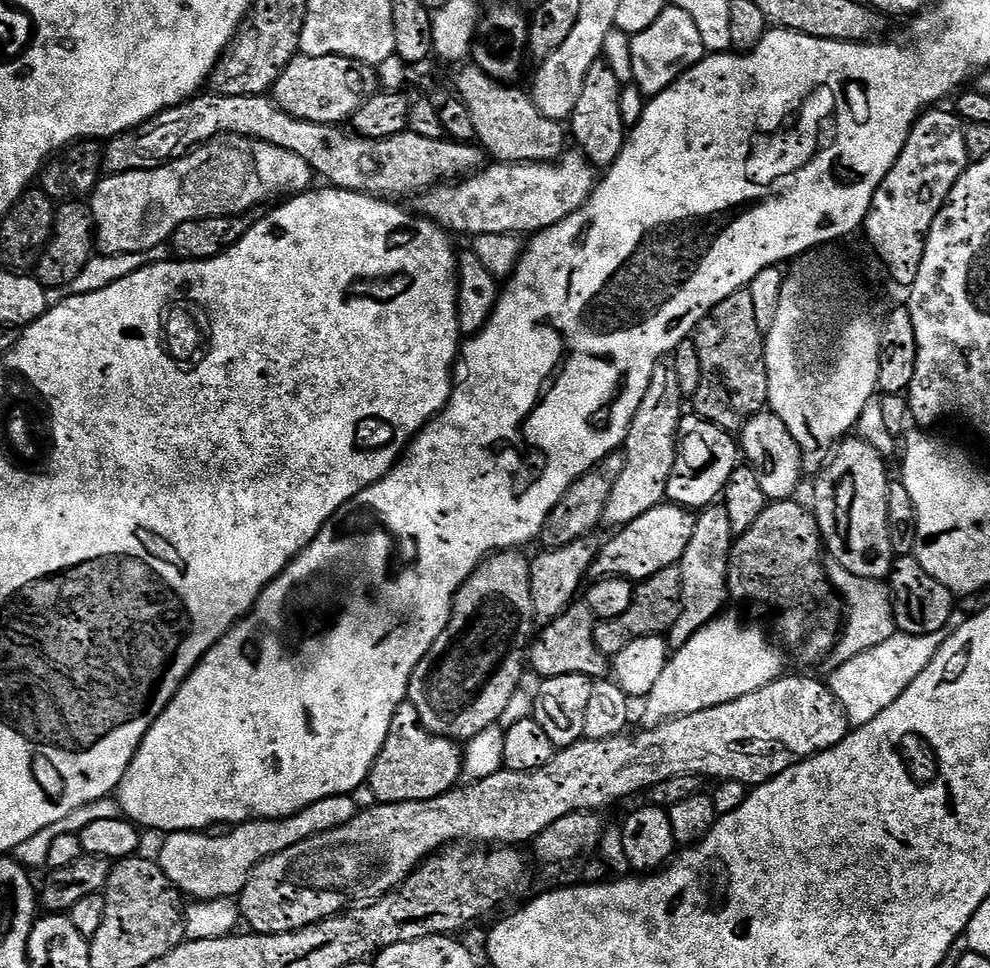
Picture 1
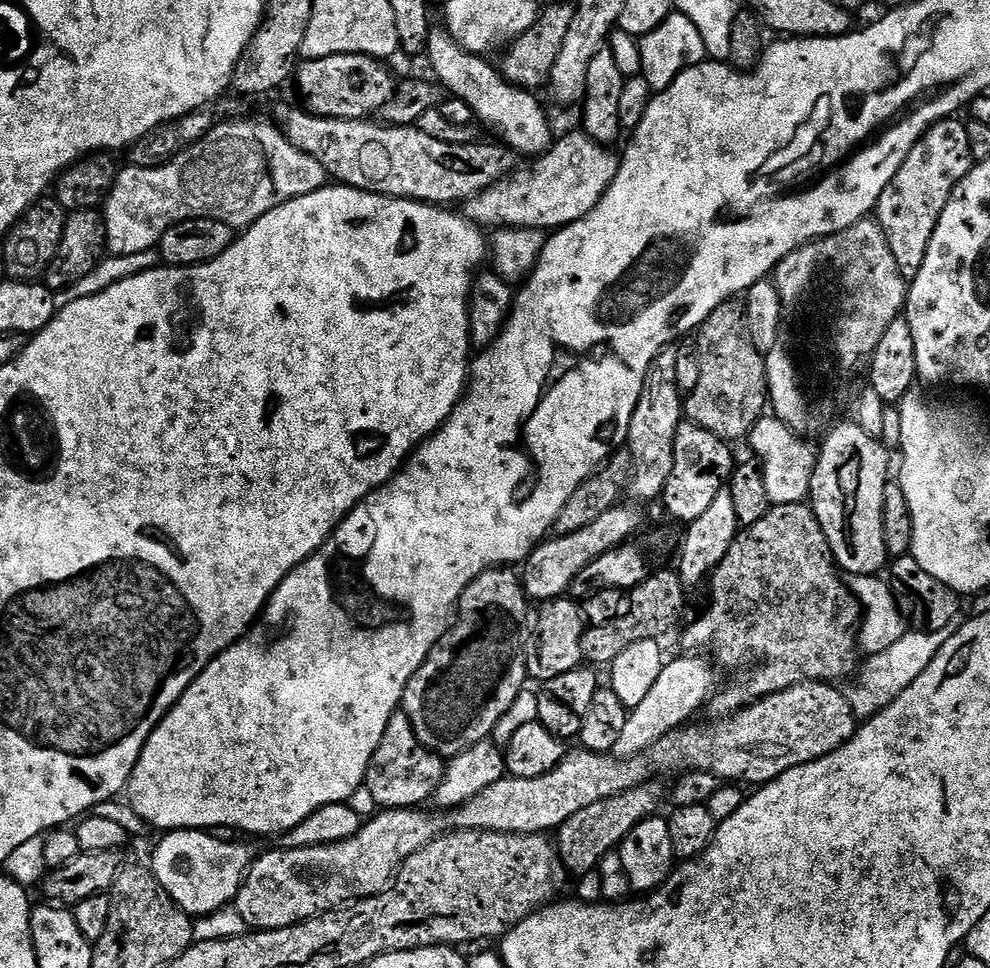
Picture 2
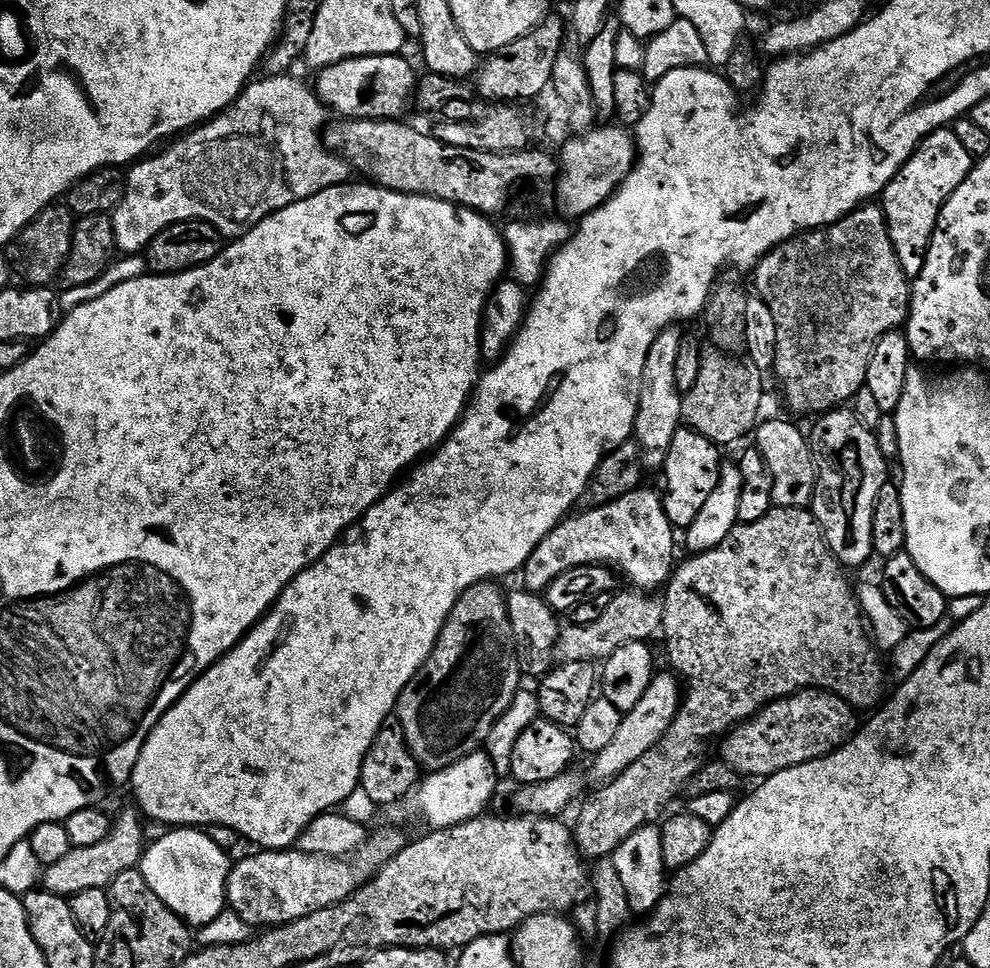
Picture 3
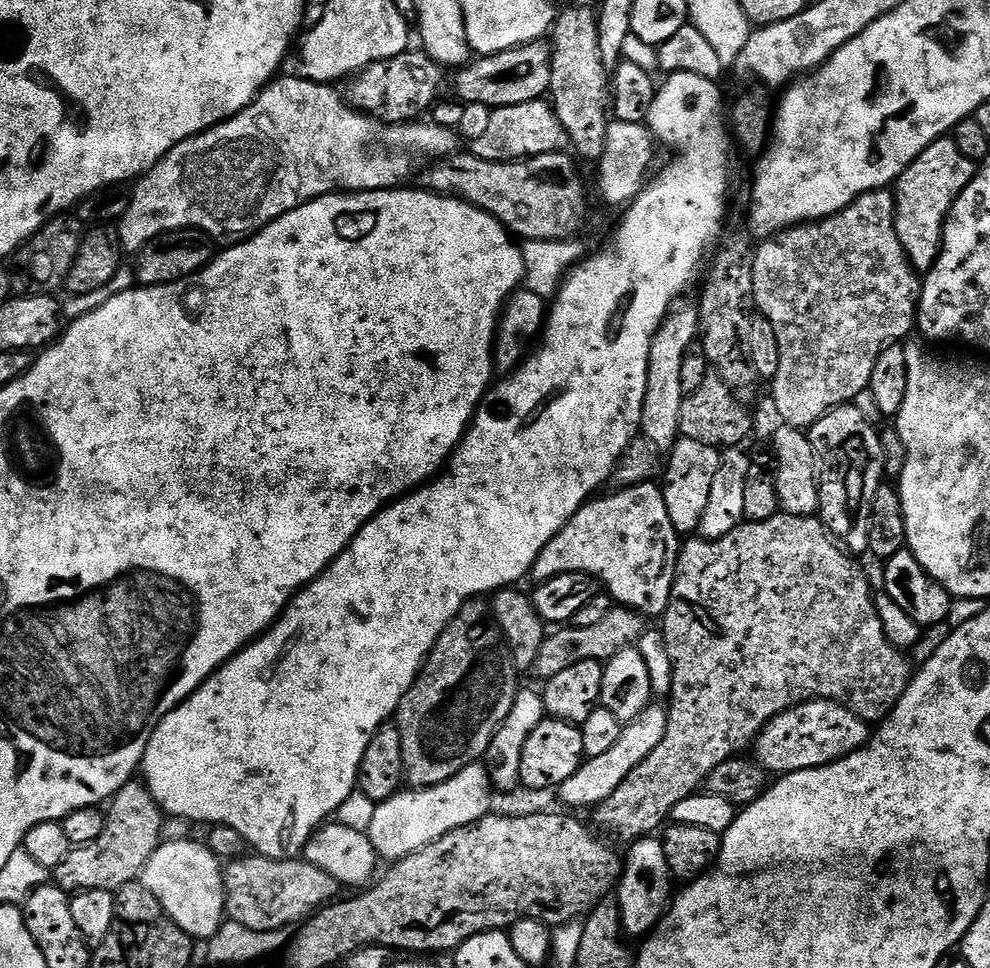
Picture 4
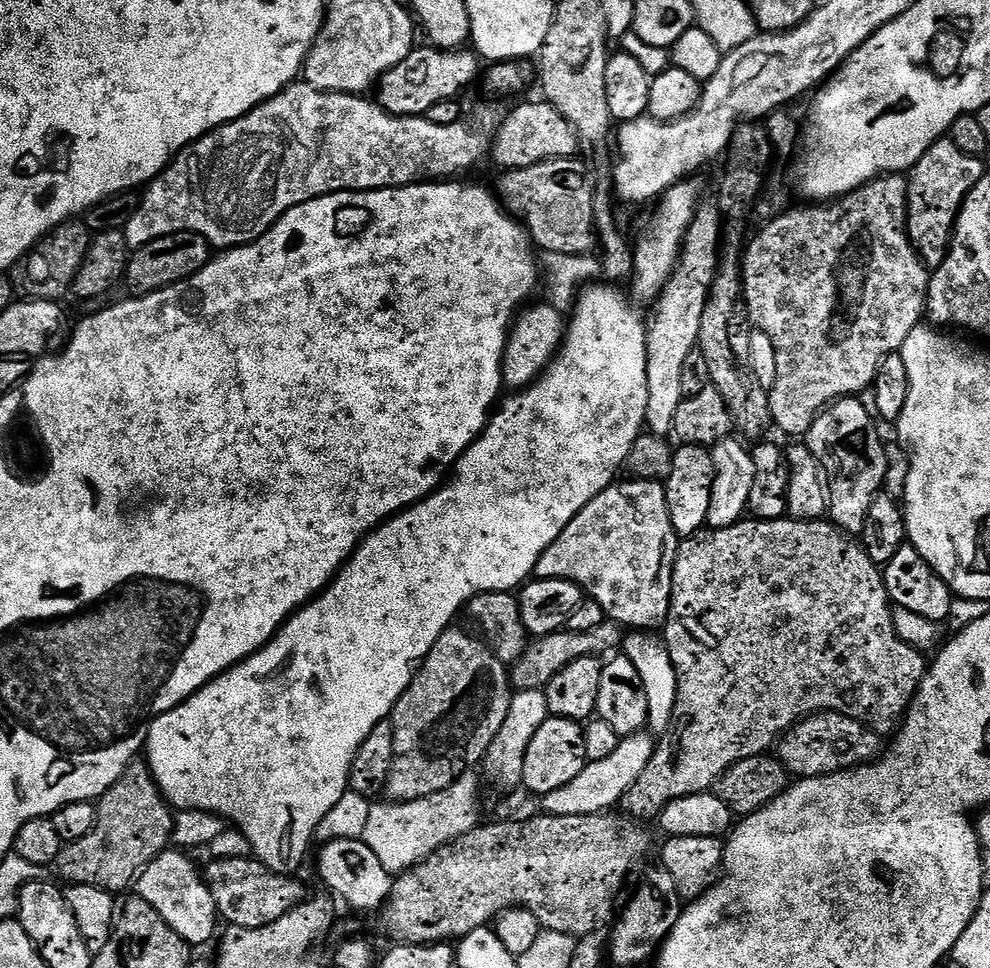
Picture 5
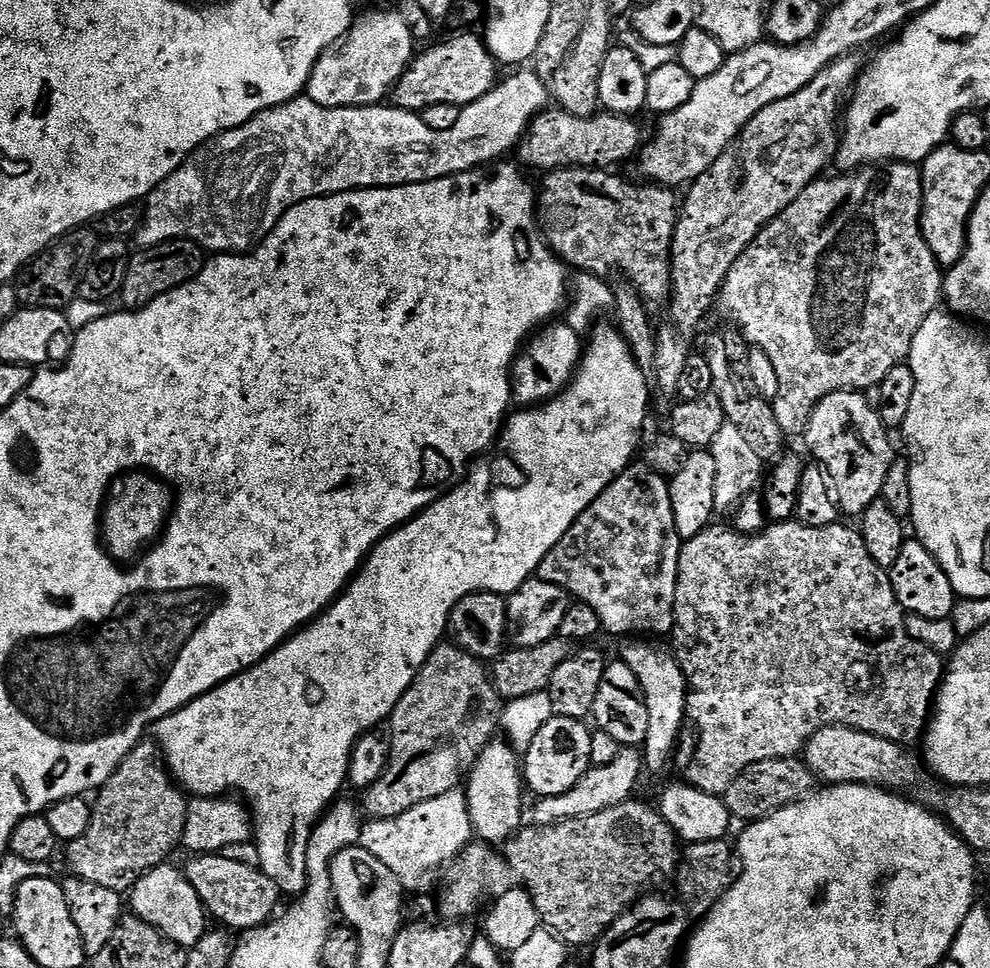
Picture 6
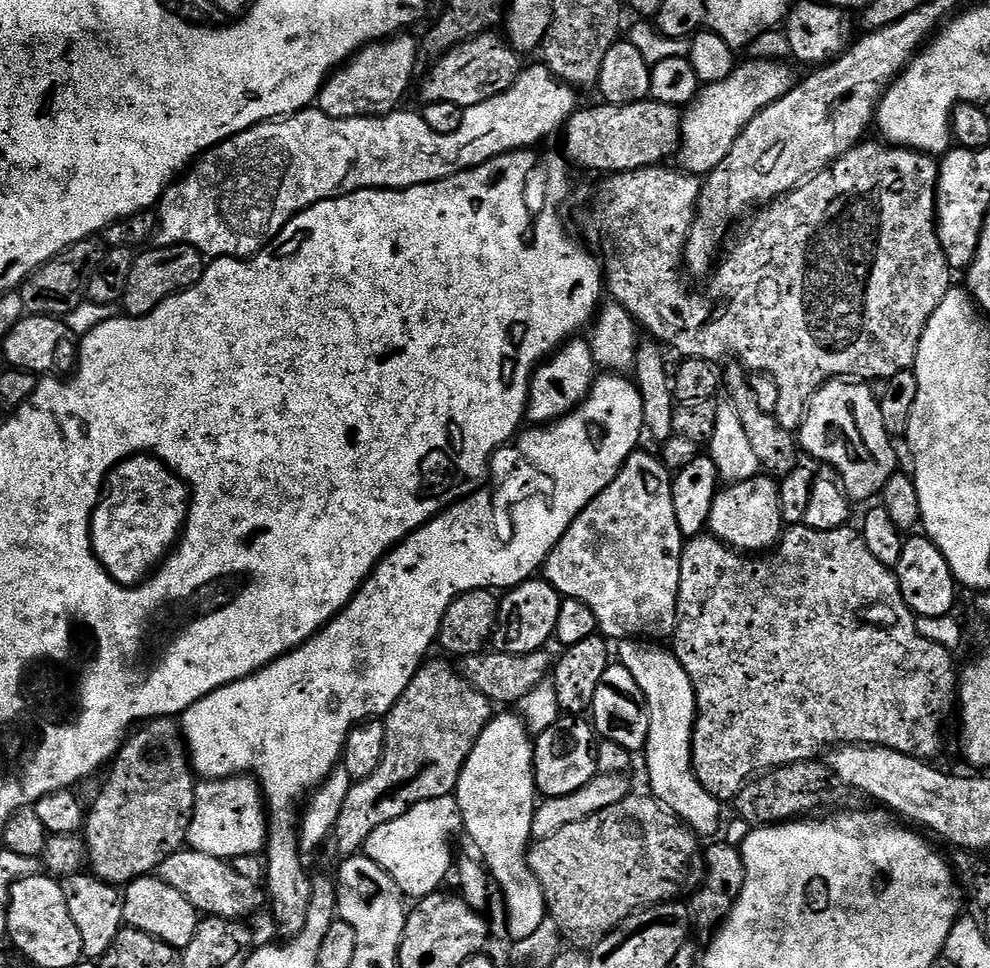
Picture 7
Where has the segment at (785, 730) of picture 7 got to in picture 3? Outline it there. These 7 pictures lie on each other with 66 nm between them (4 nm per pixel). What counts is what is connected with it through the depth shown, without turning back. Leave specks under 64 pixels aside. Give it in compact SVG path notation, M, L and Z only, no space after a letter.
M773 506L770 514L766 514L766 518L758 518L758 522L737 523L736 528L730 530L730 534L717 548L711 548L708 552L692 554L689 557L685 564L683 561L677 567L672 574L672 579L666 585L668 596L666 595L664 627L662 629L663 639L668 639L668 660L672 663L673 668L671 671L682 677L687 688L686 695L680 705L680 713L676 716L668 733L646 754L642 754L642 758L638 758L638 762L634 762L634 766L630 766L621 776L614 777L611 782L600 786L600 789L592 797L589 795L583 801L585 804L584 809L580 812L580 825L575 825L574 835L576 845L580 847L580 855L584 857L585 861L597 862L604 857L611 857L618 850L618 846L622 846L622 842L626 842L626 838L630 838L630 834L634 834L634 830L655 825L669 811L667 808L679 798L680 792L682 796L690 781L704 767L706 763L704 755L708 752L708 743L715 736L717 738L727 736L733 728L739 728L741 724L745 724L753 716L757 716L765 704L773 704L775 700L785 700L788 696L794 696L801 690L833 692L835 696L841 696L846 703L852 705L853 709L856 710L861 710L860 708L876 710L885 703L886 693L889 691L888 680L884 677L884 664L880 661L882 659L881 653L878 651L864 619L864 611L857 596L857 589L854 584L848 581L849 573L840 563L838 557L830 550L824 537L824 531L820 528L820 523L816 521L815 516L808 508L777 508Z

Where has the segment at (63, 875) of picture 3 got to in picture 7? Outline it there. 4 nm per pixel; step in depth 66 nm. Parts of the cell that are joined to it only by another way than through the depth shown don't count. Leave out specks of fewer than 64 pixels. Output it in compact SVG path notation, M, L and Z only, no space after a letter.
M153 718L136 731L120 745L112 773L87 809L82 829L91 875L117 886L153 873L170 854L181 851L194 814L197 781L177 721Z

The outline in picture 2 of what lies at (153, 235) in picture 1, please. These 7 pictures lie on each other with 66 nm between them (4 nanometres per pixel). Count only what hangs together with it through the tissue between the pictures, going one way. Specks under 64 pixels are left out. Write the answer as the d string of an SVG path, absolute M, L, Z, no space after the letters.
M232 120L229 124L217 123L198 143L188 145L184 151L176 153L166 164L160 164L157 168L124 166L124 168L121 167L117 171L114 186L108 191L108 198L102 205L102 215L104 225L106 226L106 238L108 239L107 251L114 256L129 256L130 254L145 252L148 248L156 248L160 243L162 234L166 234L166 230L170 230L170 226L174 226L183 220L197 220L198 218L220 220L222 223L230 225L233 230L246 230L254 221L262 218L270 210L274 210L278 206L282 206L299 196L316 192L319 188L325 187L329 183L329 180L330 177L326 169L318 162L314 162L314 158L310 158L310 154L306 154L294 147L277 125L275 128L274 125L263 124L260 120Z

